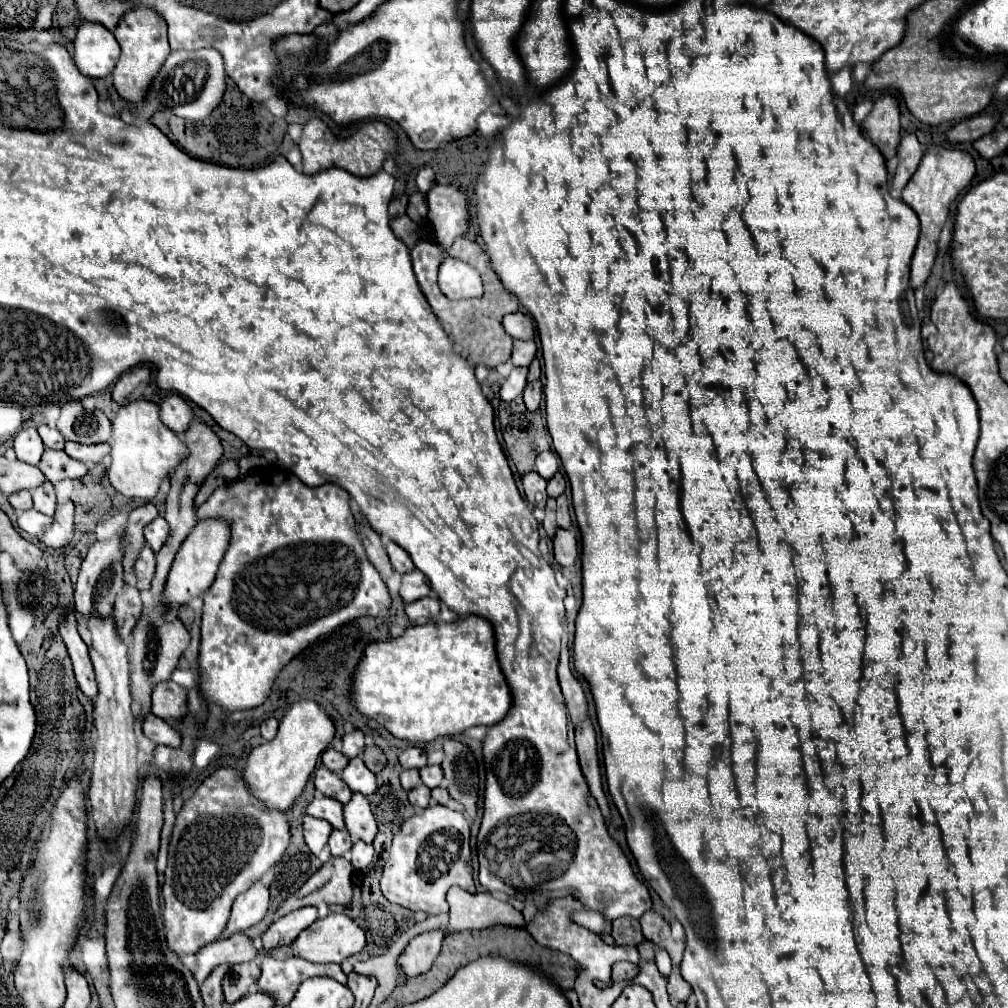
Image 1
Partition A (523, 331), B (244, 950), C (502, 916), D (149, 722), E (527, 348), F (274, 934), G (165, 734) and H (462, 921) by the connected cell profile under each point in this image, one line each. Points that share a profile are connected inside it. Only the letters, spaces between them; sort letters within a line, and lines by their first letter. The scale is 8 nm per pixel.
A
B
C H
D G
E
F

